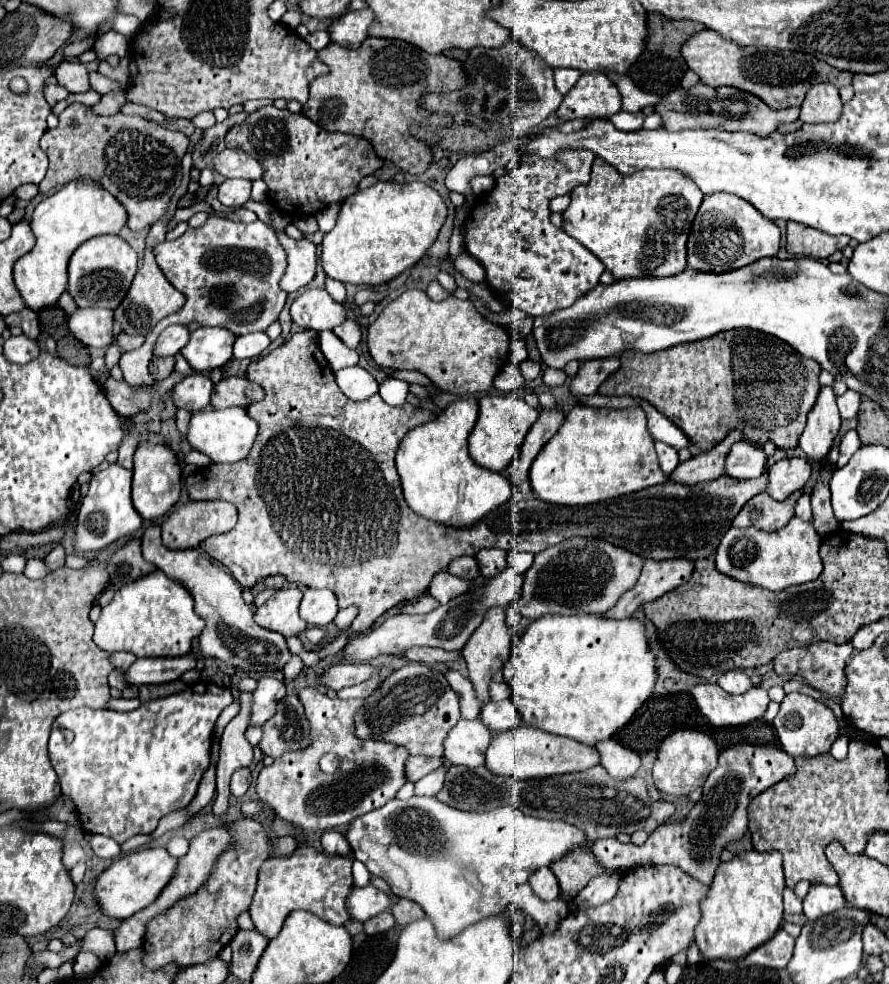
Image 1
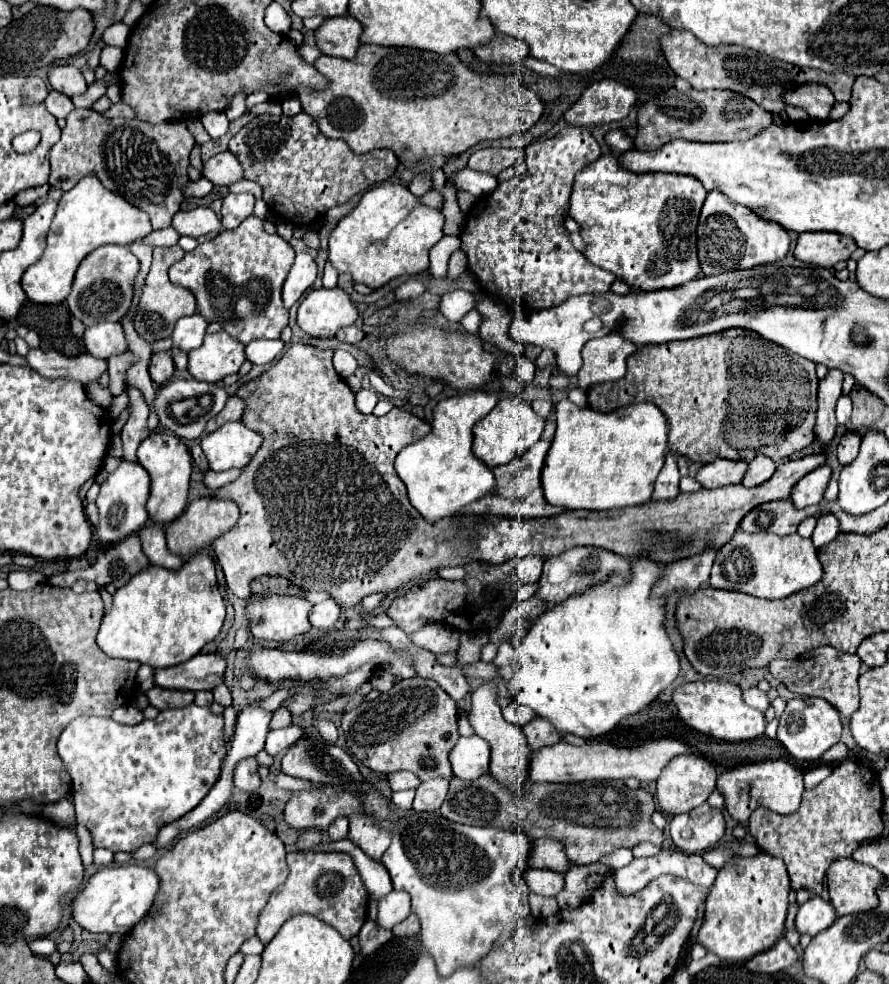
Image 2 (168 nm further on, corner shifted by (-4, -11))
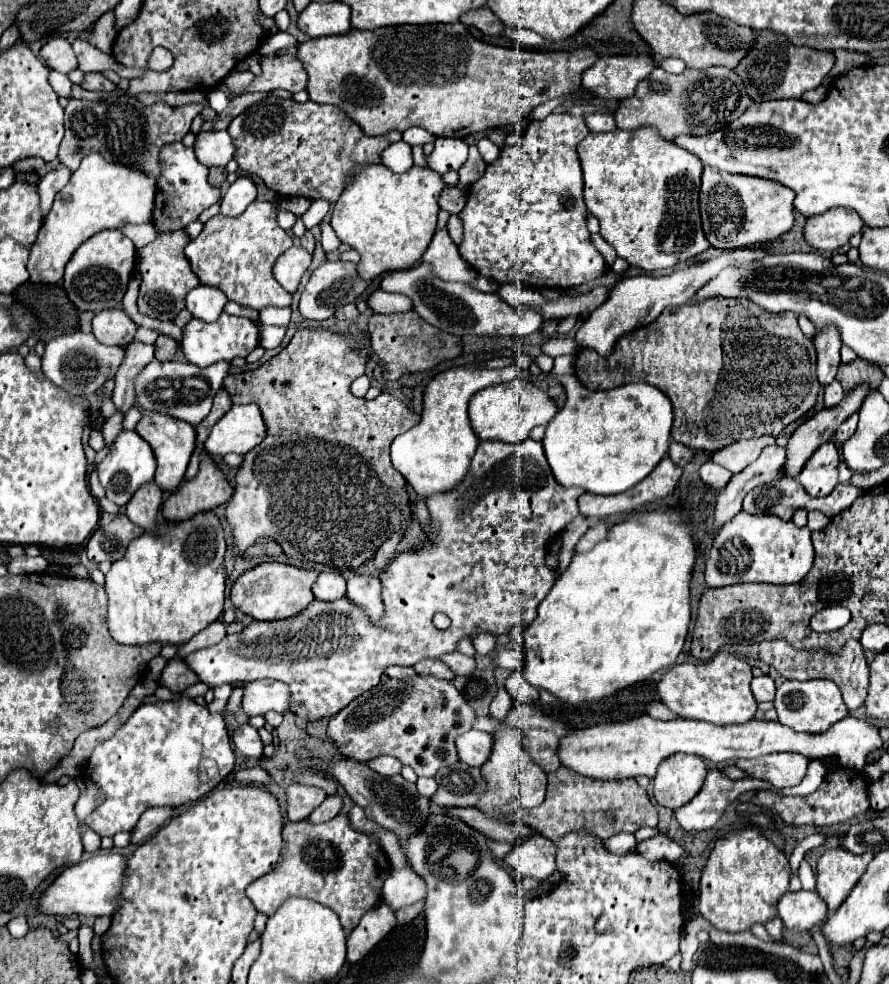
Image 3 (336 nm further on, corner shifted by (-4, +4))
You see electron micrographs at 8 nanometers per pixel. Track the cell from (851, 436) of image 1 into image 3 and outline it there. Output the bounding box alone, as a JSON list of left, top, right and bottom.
[835,413,857,443]

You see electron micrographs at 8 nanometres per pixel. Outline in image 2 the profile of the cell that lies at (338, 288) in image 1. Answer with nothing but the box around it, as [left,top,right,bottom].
[323,260,337,288]

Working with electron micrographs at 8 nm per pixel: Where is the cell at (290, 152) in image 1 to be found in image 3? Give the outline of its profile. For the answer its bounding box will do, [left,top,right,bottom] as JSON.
[227,95,401,203]

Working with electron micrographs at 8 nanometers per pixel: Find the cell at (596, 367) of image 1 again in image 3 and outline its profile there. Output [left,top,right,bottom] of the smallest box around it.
[575,249,765,355]

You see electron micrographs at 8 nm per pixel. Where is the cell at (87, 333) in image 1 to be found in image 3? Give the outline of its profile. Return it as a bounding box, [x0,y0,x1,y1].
[93,309,137,345]

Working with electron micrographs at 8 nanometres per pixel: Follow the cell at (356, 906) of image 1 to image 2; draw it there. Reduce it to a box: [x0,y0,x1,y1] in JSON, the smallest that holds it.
[377,890,411,928]

